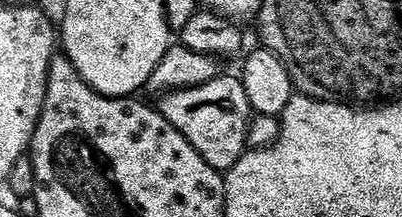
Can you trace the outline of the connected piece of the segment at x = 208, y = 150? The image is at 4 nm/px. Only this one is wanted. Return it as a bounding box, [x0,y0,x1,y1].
[163,76,254,172]

